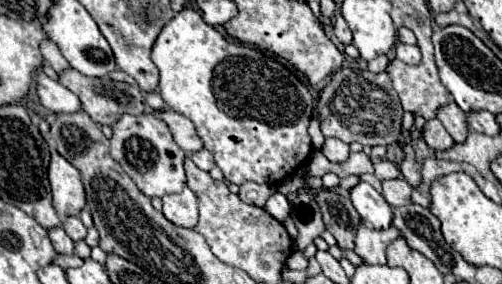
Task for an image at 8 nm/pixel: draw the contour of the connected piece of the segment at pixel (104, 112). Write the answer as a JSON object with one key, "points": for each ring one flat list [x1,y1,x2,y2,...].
{"points":[[68,68,64,72,58,72,58,82,62,86,66,86,70,92,74,92,80,102,82,102,82,110,88,112,88,116,98,122,98,124,116,124,118,118,122,114,144,114,146,112,146,102,144,102,144,94,140,92,138,86,130,86,130,84,124,84,124,82,114,82,112,78,88,78,88,76,82,76,80,72]]}

